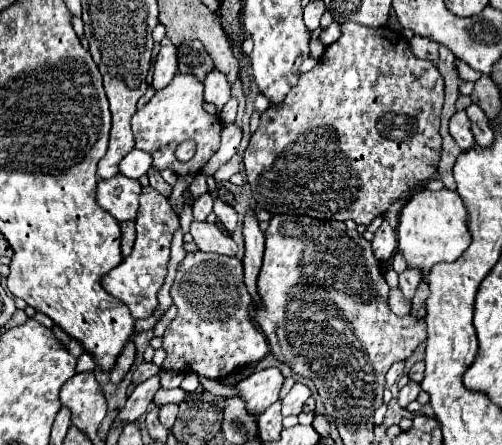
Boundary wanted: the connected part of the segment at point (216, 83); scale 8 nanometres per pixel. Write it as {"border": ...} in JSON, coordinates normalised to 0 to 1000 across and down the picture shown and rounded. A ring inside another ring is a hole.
{"border":[[[422,160],[410,178],[406,178],[406,222],[422,236],[430,236],[434,258],[442,254],[450,227],[458,222],[458,187],[450,182],[450,169],[442,169],[438,160]]]}

